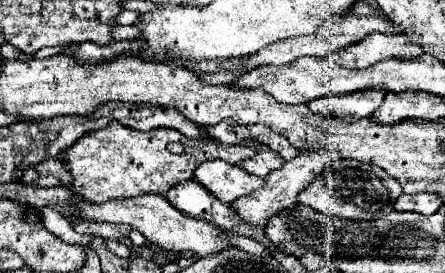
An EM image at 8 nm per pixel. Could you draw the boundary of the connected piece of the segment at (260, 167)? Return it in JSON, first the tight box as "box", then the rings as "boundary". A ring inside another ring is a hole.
{"box":[238,137,284,177],"boundary":[[[254,137],[246,139],[242,143],[244,143],[244,147],[254,149],[256,155],[250,157],[250,159],[246,159],[246,161],[240,161],[238,167],[244,169],[244,171],[248,171],[248,173],[252,173],[252,175],[256,175],[256,177],[266,177],[270,171],[280,169],[280,165],[284,163],[284,159],[276,151],[272,151],[268,145],[260,143]]]}

